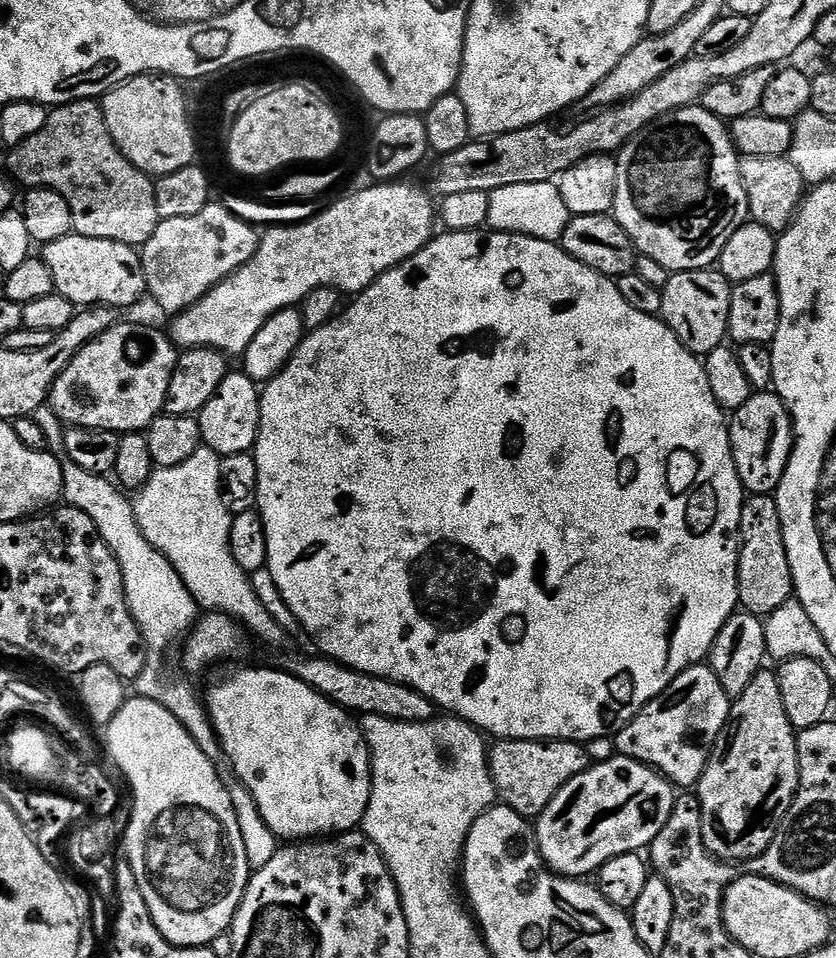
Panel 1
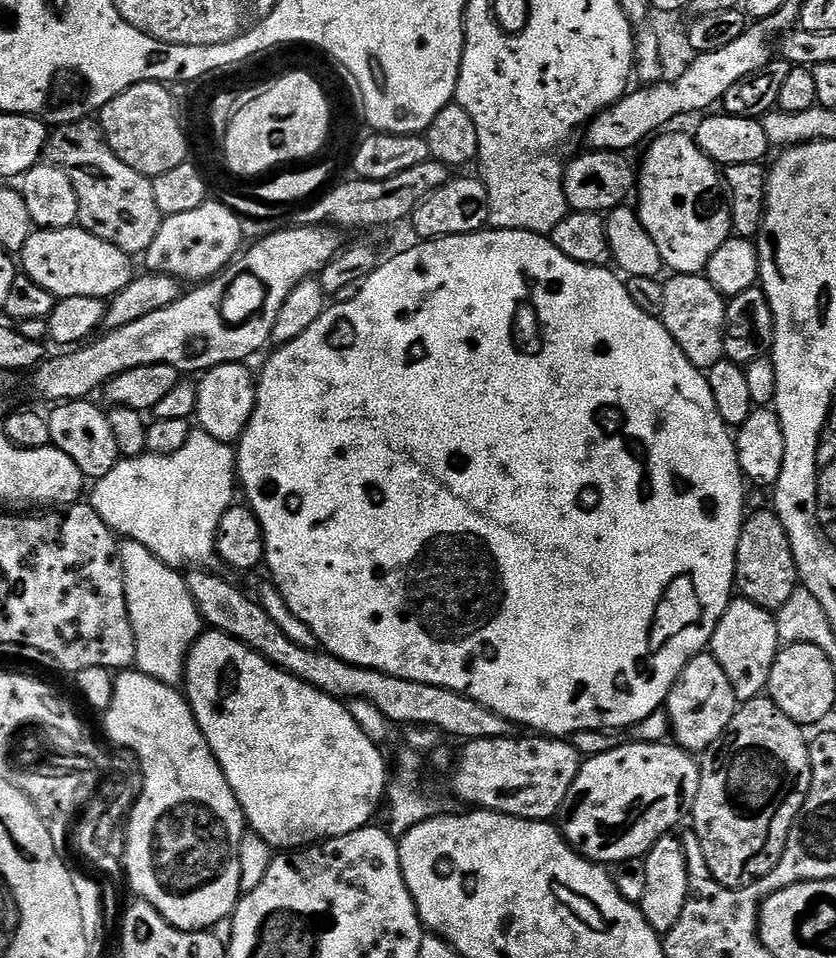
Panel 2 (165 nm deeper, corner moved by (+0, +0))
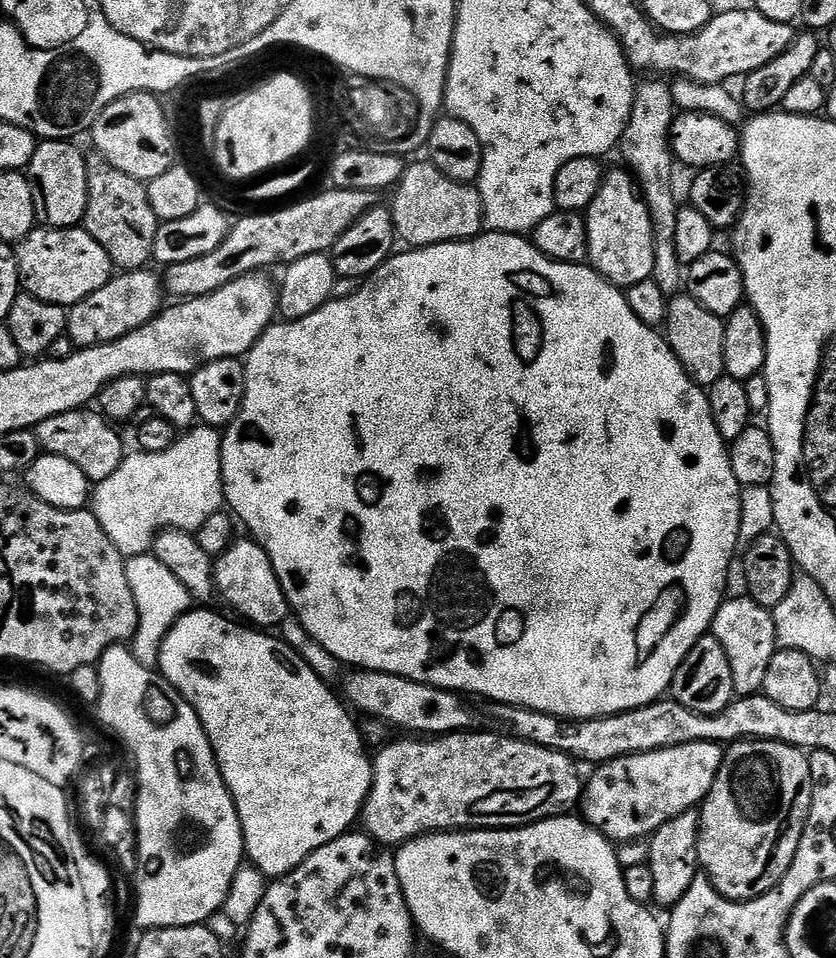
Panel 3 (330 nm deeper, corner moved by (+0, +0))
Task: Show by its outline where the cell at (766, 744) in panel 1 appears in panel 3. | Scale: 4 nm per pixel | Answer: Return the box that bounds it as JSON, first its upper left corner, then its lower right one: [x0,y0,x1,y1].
[699,740,812,902]

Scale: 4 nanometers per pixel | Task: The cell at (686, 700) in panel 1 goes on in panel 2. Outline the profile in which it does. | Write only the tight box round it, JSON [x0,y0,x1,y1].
[666,654,737,754]

